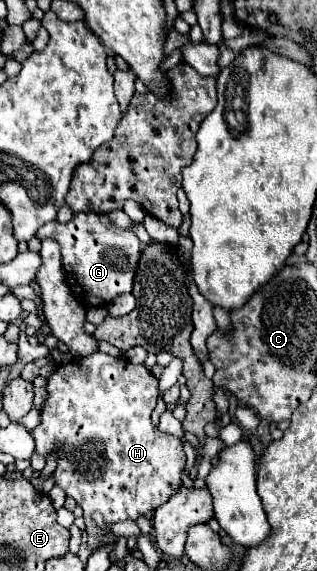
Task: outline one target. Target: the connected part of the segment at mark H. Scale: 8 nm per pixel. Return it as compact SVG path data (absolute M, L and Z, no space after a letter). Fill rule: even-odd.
M97 351L87 357L73 359L71 363L59 365L47 379L47 393L49 397L41 409L41 423L31 431L37 453L41 457L53 455L57 459L53 479L65 491L65 495L73 497L83 509L87 547L95 551L115 545L115 533L111 533L111 529L103 531L97 527L91 517L93 513L101 513L107 525L137 519L163 505L181 485L181 471L185 469L183 443L179 437L161 433L159 427L151 423L151 413L159 399L157 379L143 365L133 365L127 359L117 359ZM99 443L105 447L105 455L101 453L103 463L99 461Z

